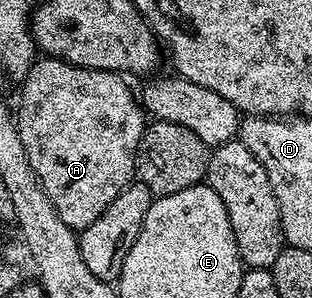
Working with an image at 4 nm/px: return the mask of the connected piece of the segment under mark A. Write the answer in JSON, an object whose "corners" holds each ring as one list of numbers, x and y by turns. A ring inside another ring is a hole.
{"corners":[[38,58,21,81,22,101,16,107,16,119,20,142,24,142,24,154,28,154,32,170,36,170,44,190,48,190,56,214,75,230,92,226,92,222,112,206,116,194,123,192,136,176,138,147,146,133,148,120,139,97,135,93,133,96,122,80,125,79,116,72,81,68,53,58]]}

